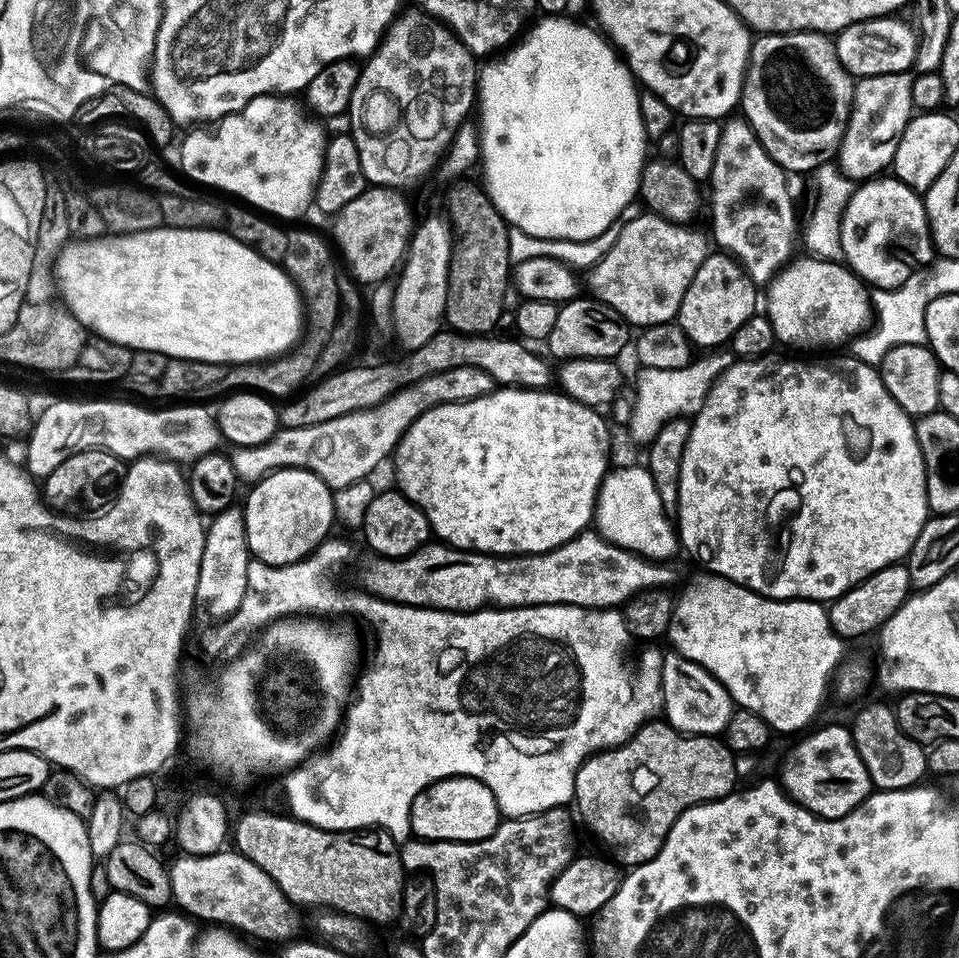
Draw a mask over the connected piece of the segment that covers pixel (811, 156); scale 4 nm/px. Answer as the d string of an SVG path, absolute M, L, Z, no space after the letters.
M773 32L760 34L752 41L748 72L744 75L744 92L739 107L754 134L762 142L766 154L778 162L785 173L812 174L820 164L837 155L848 118L852 112L857 81L842 66L835 43L822 32Z

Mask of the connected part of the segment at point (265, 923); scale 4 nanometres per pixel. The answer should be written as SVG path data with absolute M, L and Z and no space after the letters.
M221 850L209 856L180 854L177 857L167 869L172 898L181 913L197 921L221 922L236 930L249 928L264 940L288 942L299 937L296 935L300 932L301 909L282 894L274 878L270 878L262 866L254 866L241 852Z

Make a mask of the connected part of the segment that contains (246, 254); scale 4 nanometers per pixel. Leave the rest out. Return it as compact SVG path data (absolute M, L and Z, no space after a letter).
M161 226L141 232L118 232L76 239L77 241L74 239L76 238L69 239L54 259L56 284L60 287L59 299L71 312L74 320L89 333L97 332L94 334L99 339L118 343L135 351L154 350L174 360L197 360L225 366L259 365L261 362L268 362L293 351L292 343L300 336L300 314L302 318L302 299L299 289L277 261L262 258L262 254L238 242L228 231Z

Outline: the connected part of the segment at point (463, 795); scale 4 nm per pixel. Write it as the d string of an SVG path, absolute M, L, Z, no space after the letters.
M448 776L445 780L436 780L428 788L418 794L412 803L412 823L410 832L421 840L449 840L450 842L474 842L488 838L494 834L502 817L498 810L498 802L494 794L490 794L490 786L478 782L469 776Z

